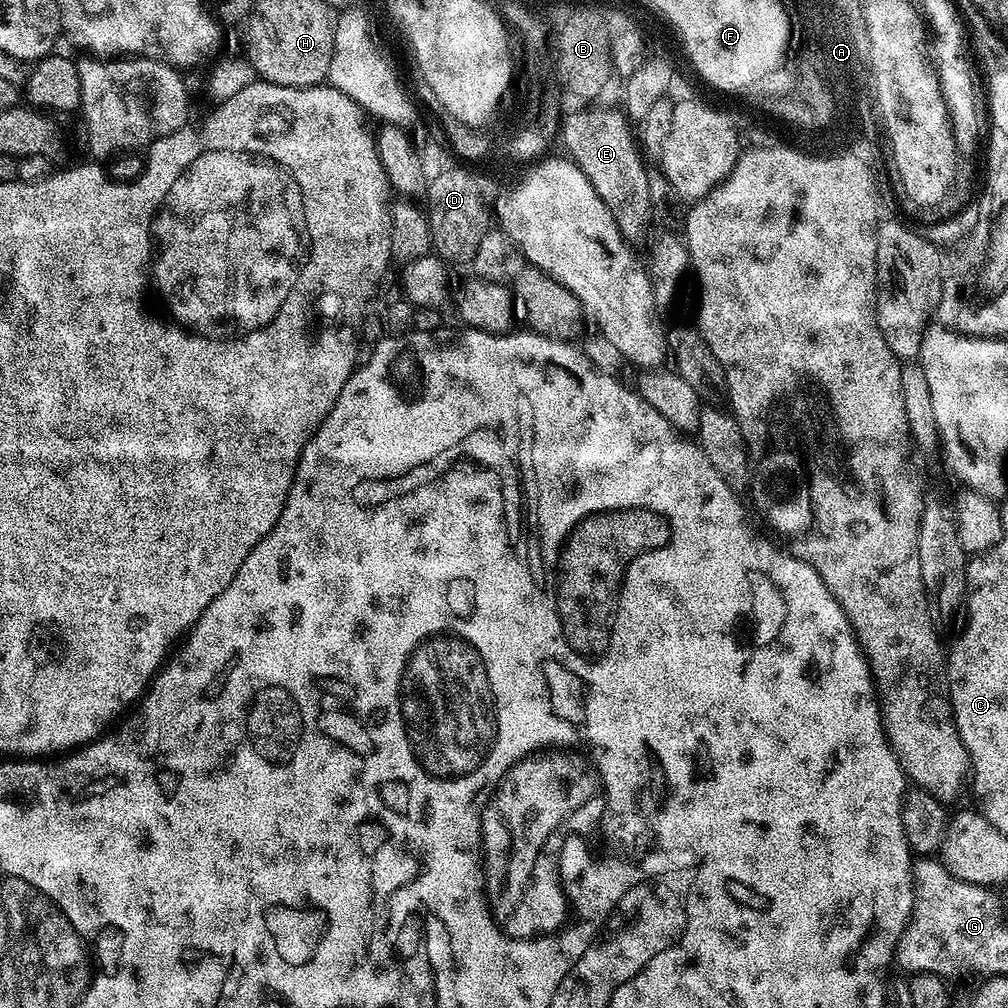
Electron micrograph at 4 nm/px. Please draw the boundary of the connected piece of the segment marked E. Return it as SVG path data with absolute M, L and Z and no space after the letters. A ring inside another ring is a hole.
M580 107L584 108L574 109L568 117L563 117L559 125L559 139L564 139L563 151L580 167L582 174L586 174L590 186L598 190L610 214L614 214L621 232L636 232L647 222L648 215L654 211L654 205L648 185L650 172L649 169L644 169L645 161L642 159L633 125L619 107Z

